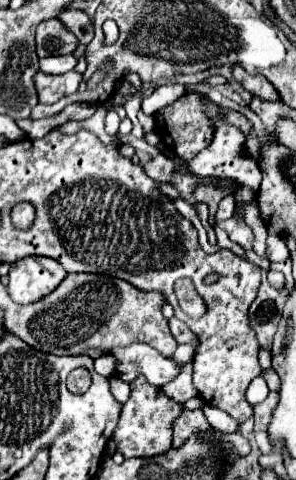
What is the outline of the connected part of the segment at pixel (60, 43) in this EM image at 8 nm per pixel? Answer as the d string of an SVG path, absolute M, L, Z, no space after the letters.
M56 18L40 22L36 28L36 52L38 58L72 54L78 48L76 36Z

